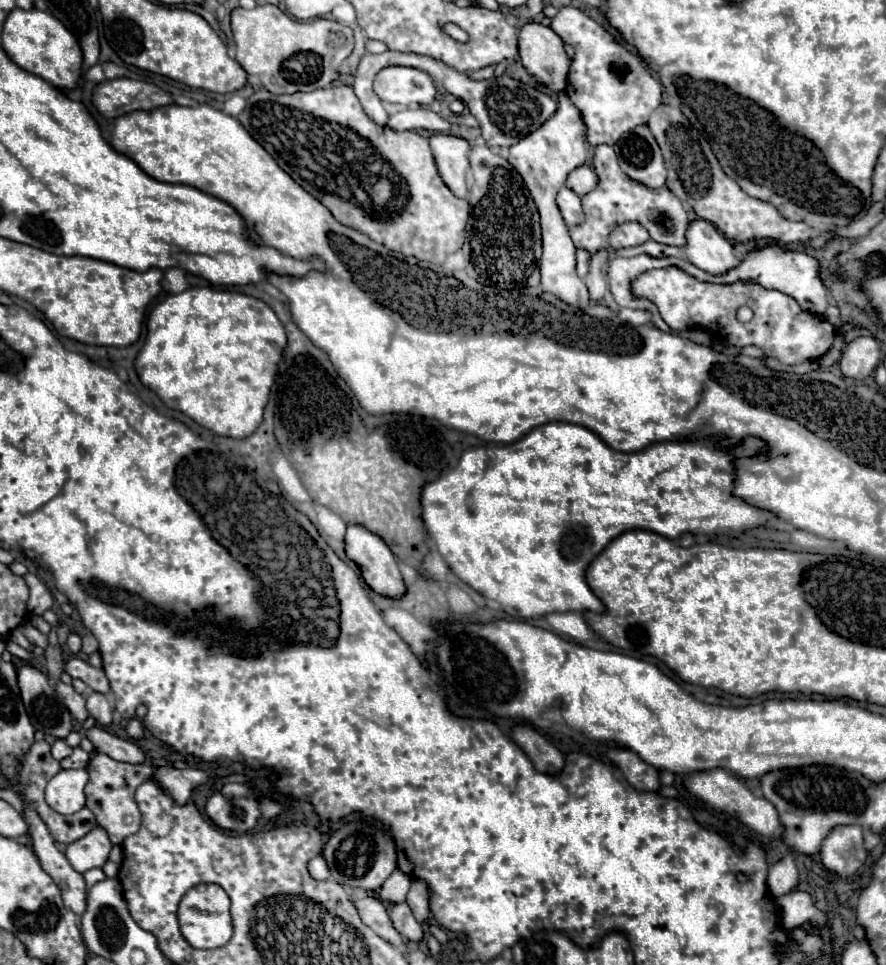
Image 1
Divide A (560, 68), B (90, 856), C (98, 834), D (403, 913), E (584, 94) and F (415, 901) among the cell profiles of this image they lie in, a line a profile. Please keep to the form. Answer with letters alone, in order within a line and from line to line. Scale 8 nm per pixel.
A
B C
D
E
F

